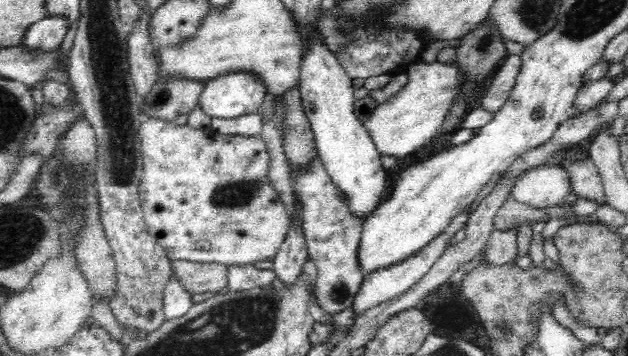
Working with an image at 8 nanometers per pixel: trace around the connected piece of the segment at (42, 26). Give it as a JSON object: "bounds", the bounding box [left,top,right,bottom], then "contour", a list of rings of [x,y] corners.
{"bounds":[19,16,68,52],"contour":[[[45,16],[31,24],[19,45],[30,52],[54,52],[62,42],[68,20],[62,16]]]}

